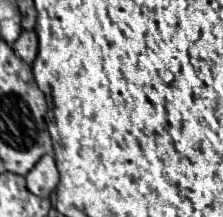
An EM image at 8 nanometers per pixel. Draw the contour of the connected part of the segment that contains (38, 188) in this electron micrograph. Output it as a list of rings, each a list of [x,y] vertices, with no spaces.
[[[47,154],[43,156],[35,166],[33,170],[25,176],[27,180],[27,188],[35,194],[35,196],[41,196],[41,198],[49,198],[51,192],[55,190],[57,182],[59,182],[59,172],[55,168],[55,162],[53,158]]]

